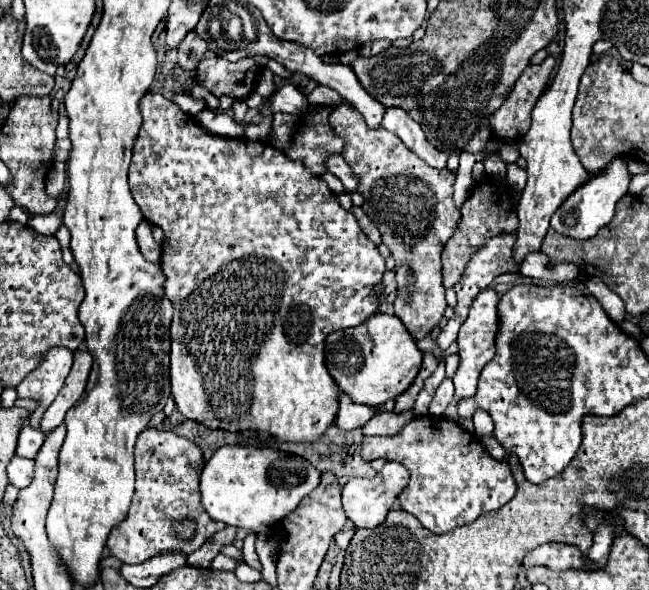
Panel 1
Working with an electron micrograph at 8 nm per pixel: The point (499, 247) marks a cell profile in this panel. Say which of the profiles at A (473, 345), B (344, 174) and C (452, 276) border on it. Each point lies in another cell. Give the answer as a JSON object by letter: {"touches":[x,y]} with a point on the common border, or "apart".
{"A":{"touches":[468,311]},"B":"apart","C":{"touches":[477,251]}}

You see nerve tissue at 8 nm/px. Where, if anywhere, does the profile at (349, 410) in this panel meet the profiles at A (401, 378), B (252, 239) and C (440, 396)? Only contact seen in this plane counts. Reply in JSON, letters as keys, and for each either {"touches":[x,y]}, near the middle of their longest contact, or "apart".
{"A":{"touches":[352,399]},"B":{"touches":[338,408]},"C":"apart"}

